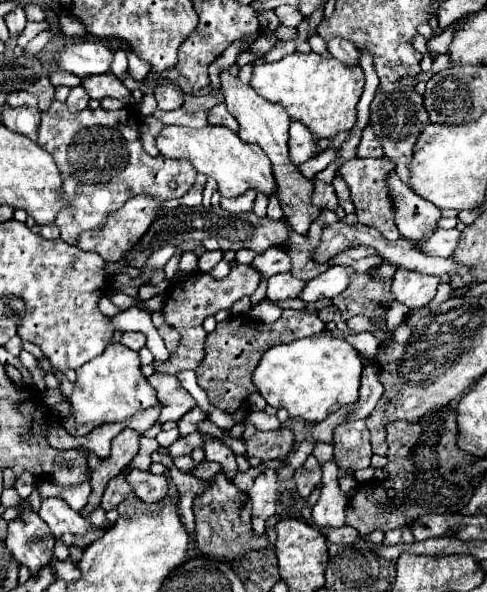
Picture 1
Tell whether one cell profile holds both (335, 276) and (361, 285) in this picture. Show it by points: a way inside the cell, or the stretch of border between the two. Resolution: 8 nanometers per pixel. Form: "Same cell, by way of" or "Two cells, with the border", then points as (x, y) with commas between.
Two cells, with the border (333, 300), (334, 297), (337, 297), (340, 293), (343, 293), (343, 290), (347, 289), (347, 284), (351, 281), (351, 278), (355, 274), (357, 274)

